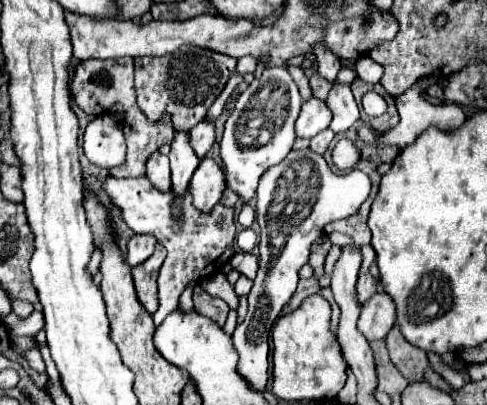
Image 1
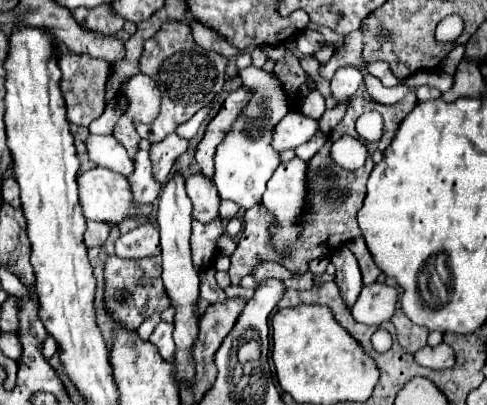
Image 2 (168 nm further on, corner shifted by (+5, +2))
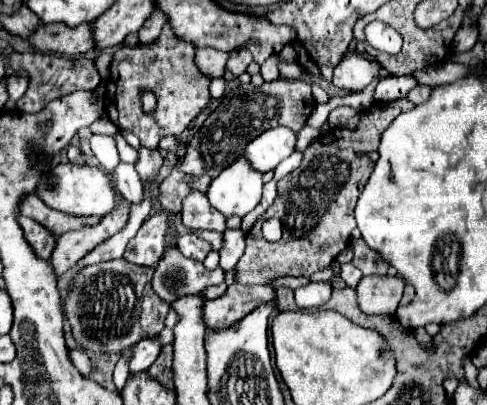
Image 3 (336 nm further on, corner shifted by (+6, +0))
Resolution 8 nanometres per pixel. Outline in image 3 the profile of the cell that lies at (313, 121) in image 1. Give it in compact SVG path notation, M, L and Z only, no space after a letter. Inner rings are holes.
M276 126L272 130L266 130L258 138L254 138L244 154L256 166L260 172L268 172L276 168L284 158L288 158L294 152L296 146L296 132L286 126Z

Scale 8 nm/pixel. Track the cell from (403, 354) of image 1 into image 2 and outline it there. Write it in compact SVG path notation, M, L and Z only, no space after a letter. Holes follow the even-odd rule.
M401 308L395 310L391 322L393 322L395 328L397 328L397 336L399 336L399 342L401 342L401 346L403 346L405 352L415 354L419 348L423 348L423 346L427 344L427 334L429 334L429 330L413 324L413 322L403 314Z

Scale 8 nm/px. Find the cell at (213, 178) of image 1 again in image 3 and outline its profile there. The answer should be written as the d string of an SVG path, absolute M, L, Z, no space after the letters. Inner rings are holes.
M192 190L182 202L182 222L190 230L226 230L226 218L208 202L206 194L200 190Z

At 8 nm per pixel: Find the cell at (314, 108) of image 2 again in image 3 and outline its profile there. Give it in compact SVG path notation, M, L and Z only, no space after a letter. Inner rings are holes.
M304 124L304 128L298 132L298 142L296 142L296 150L304 150L312 140L316 140L320 136L318 128L312 128L310 124Z

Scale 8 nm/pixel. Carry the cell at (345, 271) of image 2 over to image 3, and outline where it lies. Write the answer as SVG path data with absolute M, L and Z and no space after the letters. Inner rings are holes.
M342 264L340 276L342 276L342 280L344 280L350 288L356 288L358 282L360 282L360 278L362 278L360 270L356 270L356 266L352 266L352 264Z

